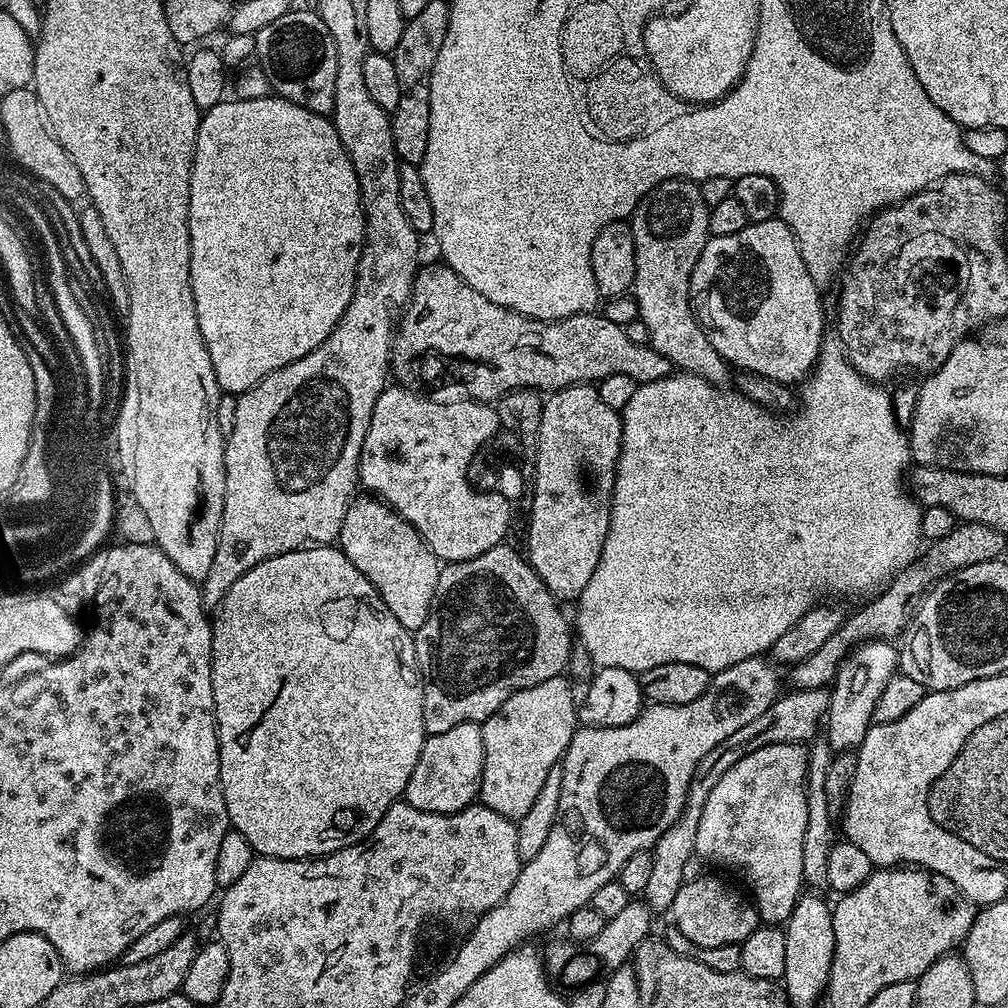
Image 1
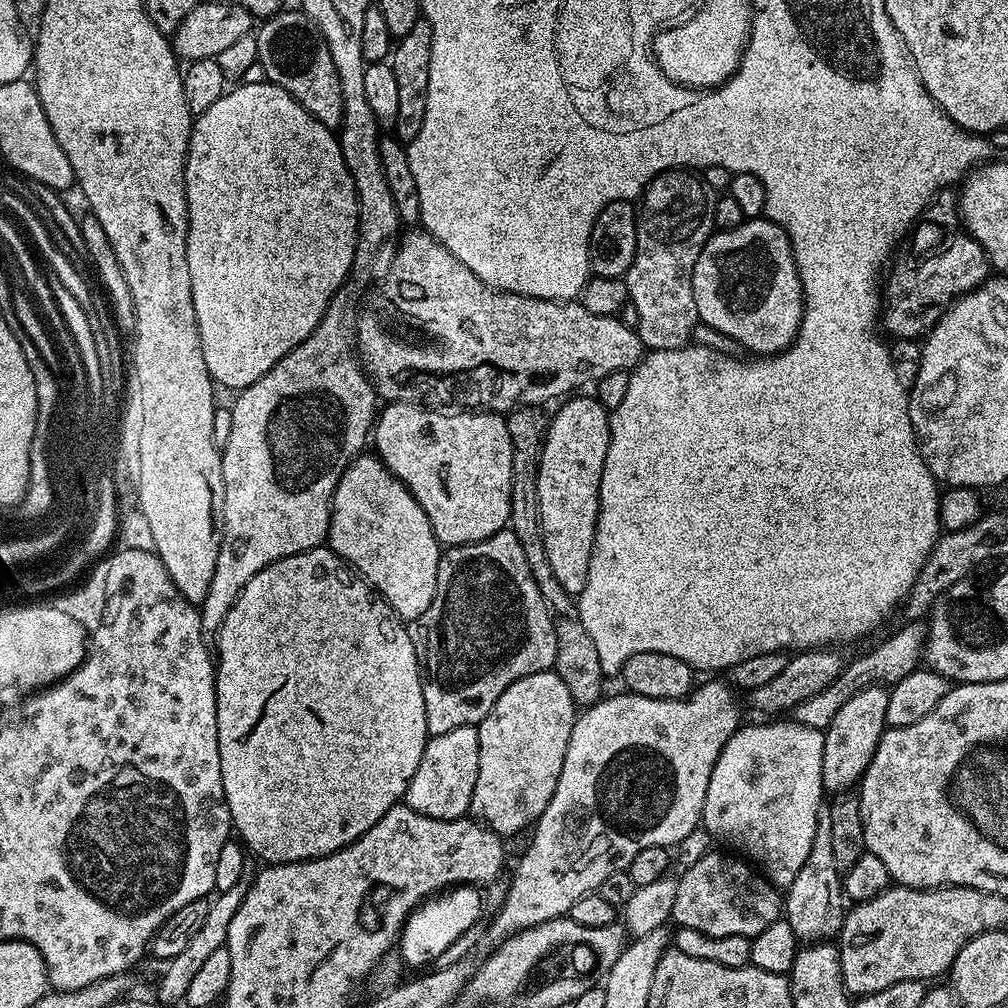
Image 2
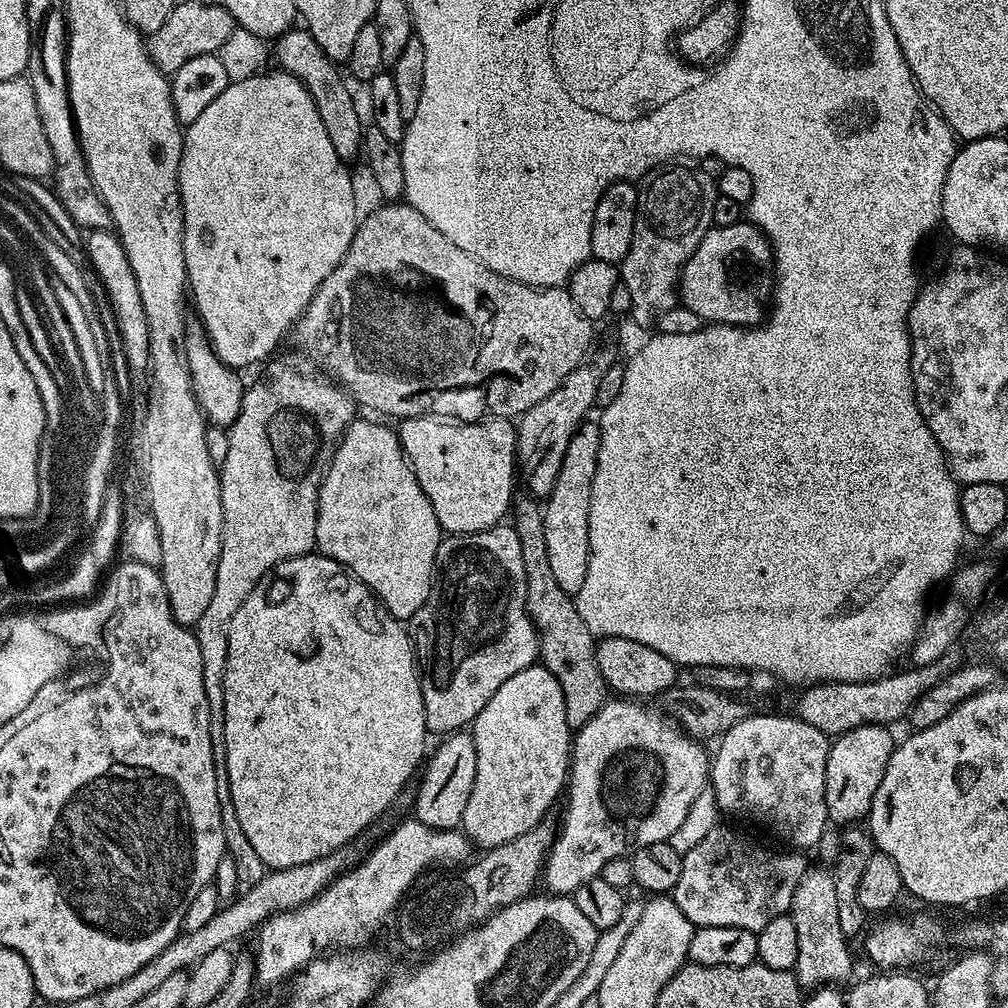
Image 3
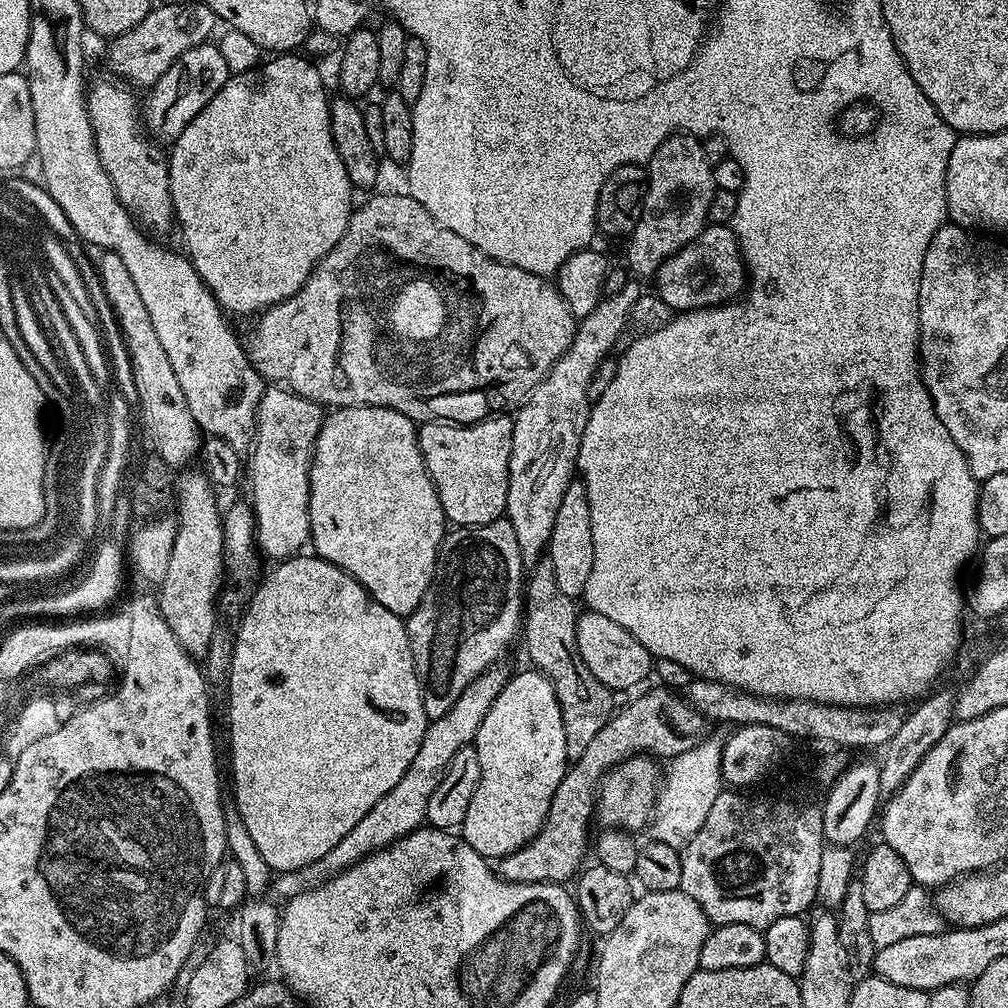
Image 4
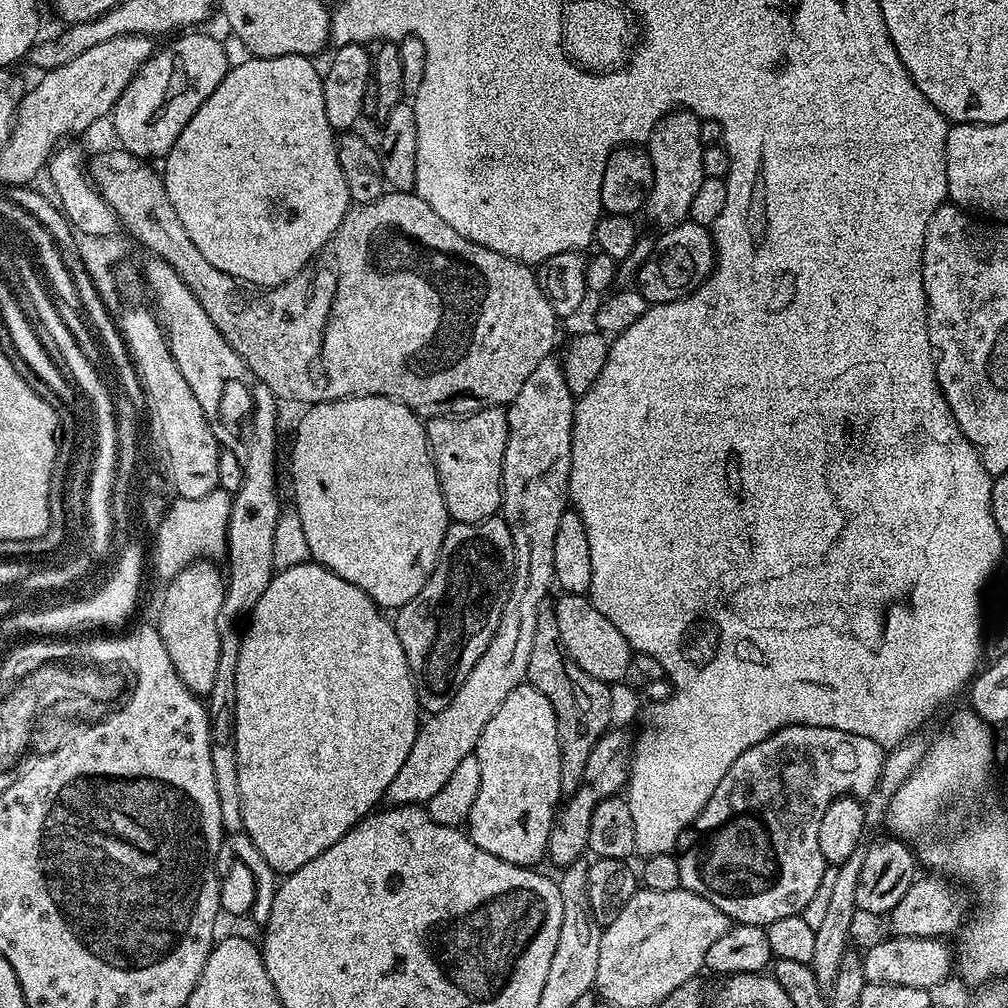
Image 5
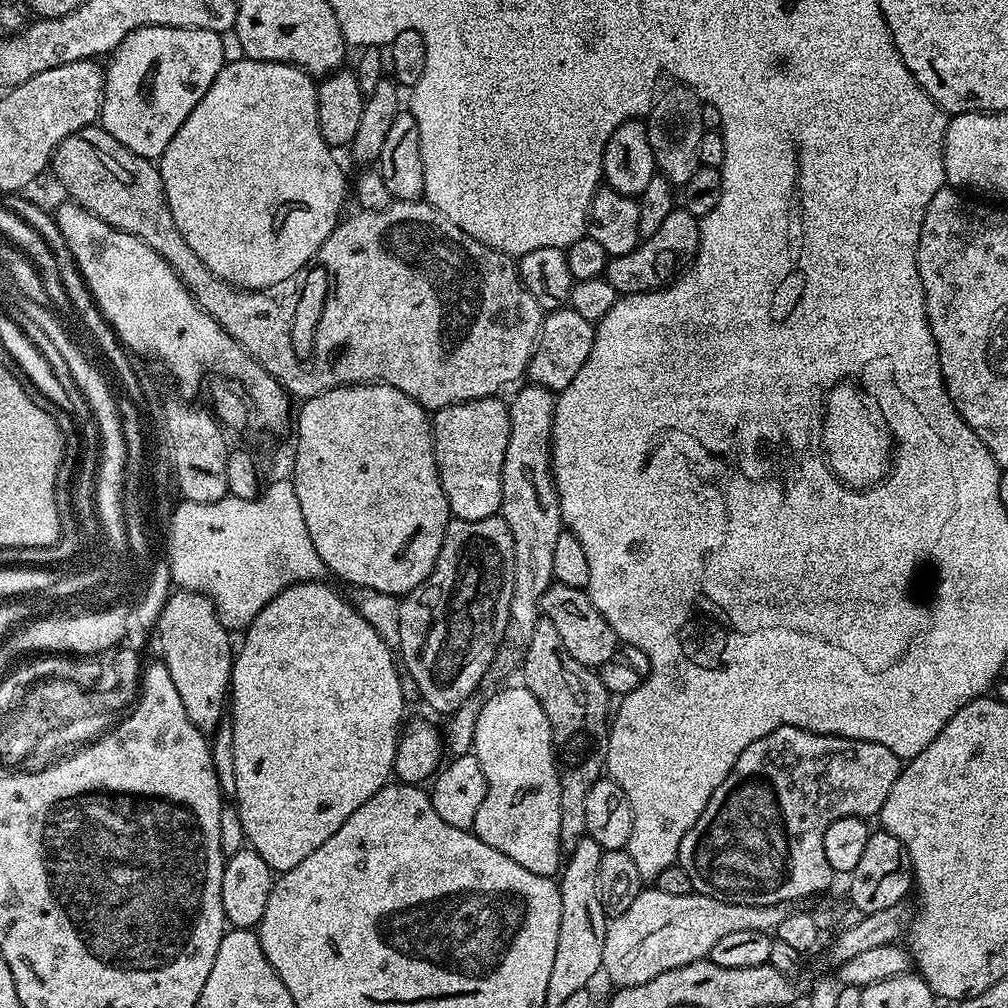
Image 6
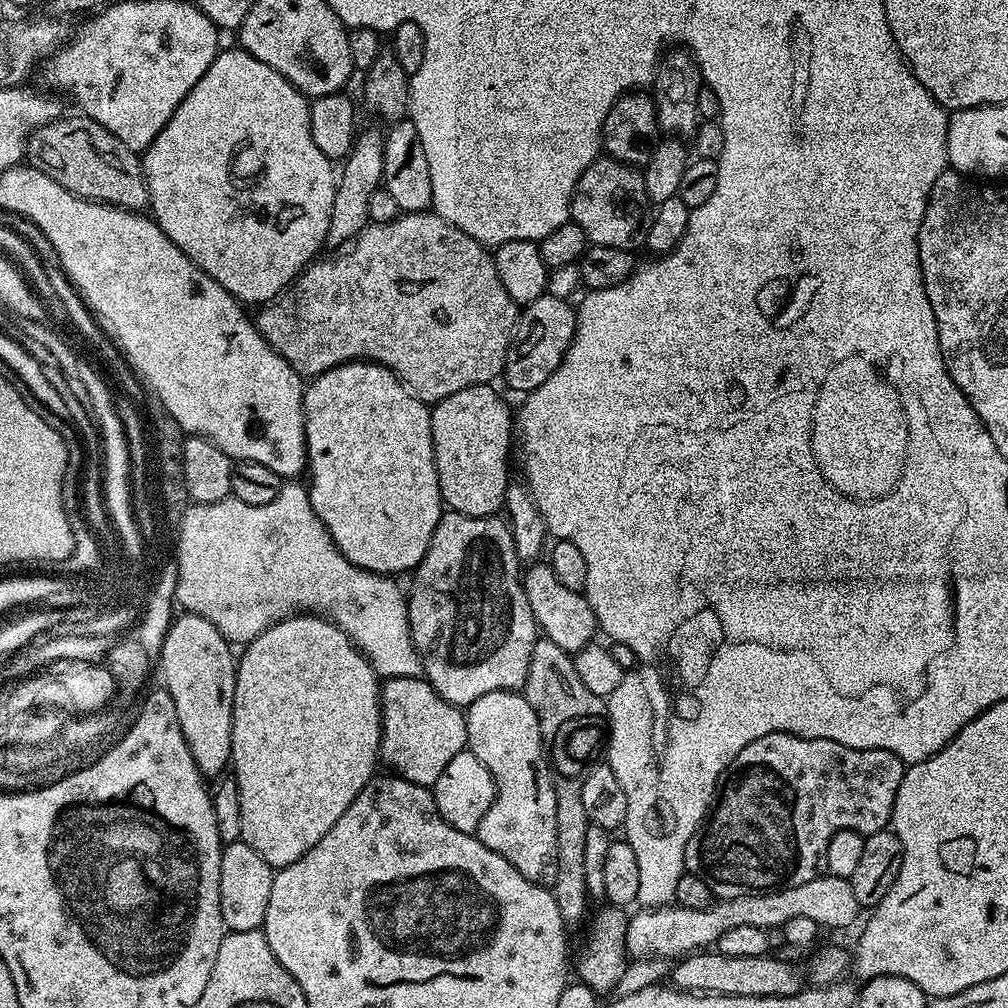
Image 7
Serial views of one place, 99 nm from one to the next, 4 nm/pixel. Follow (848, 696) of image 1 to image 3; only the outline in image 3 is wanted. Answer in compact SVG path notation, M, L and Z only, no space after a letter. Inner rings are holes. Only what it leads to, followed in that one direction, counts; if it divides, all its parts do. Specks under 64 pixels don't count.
M867 724L844 732L831 741L824 773L828 818L833 825L852 826L867 817L878 782L882 782L882 774L886 774L886 762L890 762L894 747L892 731L891 727L882 724Z

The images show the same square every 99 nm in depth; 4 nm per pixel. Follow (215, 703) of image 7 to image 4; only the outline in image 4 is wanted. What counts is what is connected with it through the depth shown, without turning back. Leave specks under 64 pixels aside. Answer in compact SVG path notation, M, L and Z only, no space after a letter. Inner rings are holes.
M197 474L197 476L184 476L174 488L175 495L180 495L180 516L176 525L176 537L174 546L170 550L170 562L166 566L166 578L159 581L158 603L160 613L170 626L174 638L193 658L203 658L208 652L210 638L218 631L216 624L216 612L218 616L218 601L222 591L222 581L226 576L224 566L224 525L222 523L222 508L216 505L217 493L207 476Z

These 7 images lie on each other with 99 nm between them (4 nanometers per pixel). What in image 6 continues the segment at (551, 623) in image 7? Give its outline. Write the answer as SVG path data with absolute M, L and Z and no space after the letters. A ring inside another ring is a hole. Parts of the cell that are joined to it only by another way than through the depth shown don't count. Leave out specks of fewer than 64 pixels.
M553 582L542 594L540 610L543 619L554 622L554 630L558 630L562 646L570 650L570 658L578 658L578 662L582 662L587 668L599 669L617 655L618 641L614 630L610 630L606 618L598 614L585 589Z

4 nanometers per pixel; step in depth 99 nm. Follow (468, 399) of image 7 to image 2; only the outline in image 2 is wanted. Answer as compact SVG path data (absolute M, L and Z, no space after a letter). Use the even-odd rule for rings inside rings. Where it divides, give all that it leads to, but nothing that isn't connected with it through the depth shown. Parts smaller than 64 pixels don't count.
M388 402L379 409L374 421L374 444L375 440L375 455L379 456L380 461L408 487L410 494L414 494L418 506L422 506L422 510L426 510L426 518L430 518L430 526L441 545L473 544L490 538L496 532L505 531L510 514L510 494L512 493L512 443L507 419L501 413L491 410L433 410L420 404Z

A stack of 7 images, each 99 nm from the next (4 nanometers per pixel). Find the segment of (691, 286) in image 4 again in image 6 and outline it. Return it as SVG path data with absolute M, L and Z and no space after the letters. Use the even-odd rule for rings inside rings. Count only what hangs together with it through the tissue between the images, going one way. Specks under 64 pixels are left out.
M676 206L667 215L666 220L650 238L641 240L634 250L621 256L613 256L607 261L604 268L603 279L607 280L620 296L629 296L639 292L652 292L655 288L666 288L689 264L692 263L696 253L700 250L700 220L684 209Z

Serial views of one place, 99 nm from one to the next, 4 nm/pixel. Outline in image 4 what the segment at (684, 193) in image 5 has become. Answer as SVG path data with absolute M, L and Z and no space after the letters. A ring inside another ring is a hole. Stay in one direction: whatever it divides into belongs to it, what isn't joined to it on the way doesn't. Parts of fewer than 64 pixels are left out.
M673 134L666 137L654 150L652 156L646 160L646 187L644 190L644 203L640 206L640 217L634 226L631 236L627 237L628 262L626 268L633 277L655 277L658 266L666 262L666 258L673 256L682 246L686 246L709 223L708 210L710 198L717 190L712 177L712 165L704 161L702 143L691 134Z

